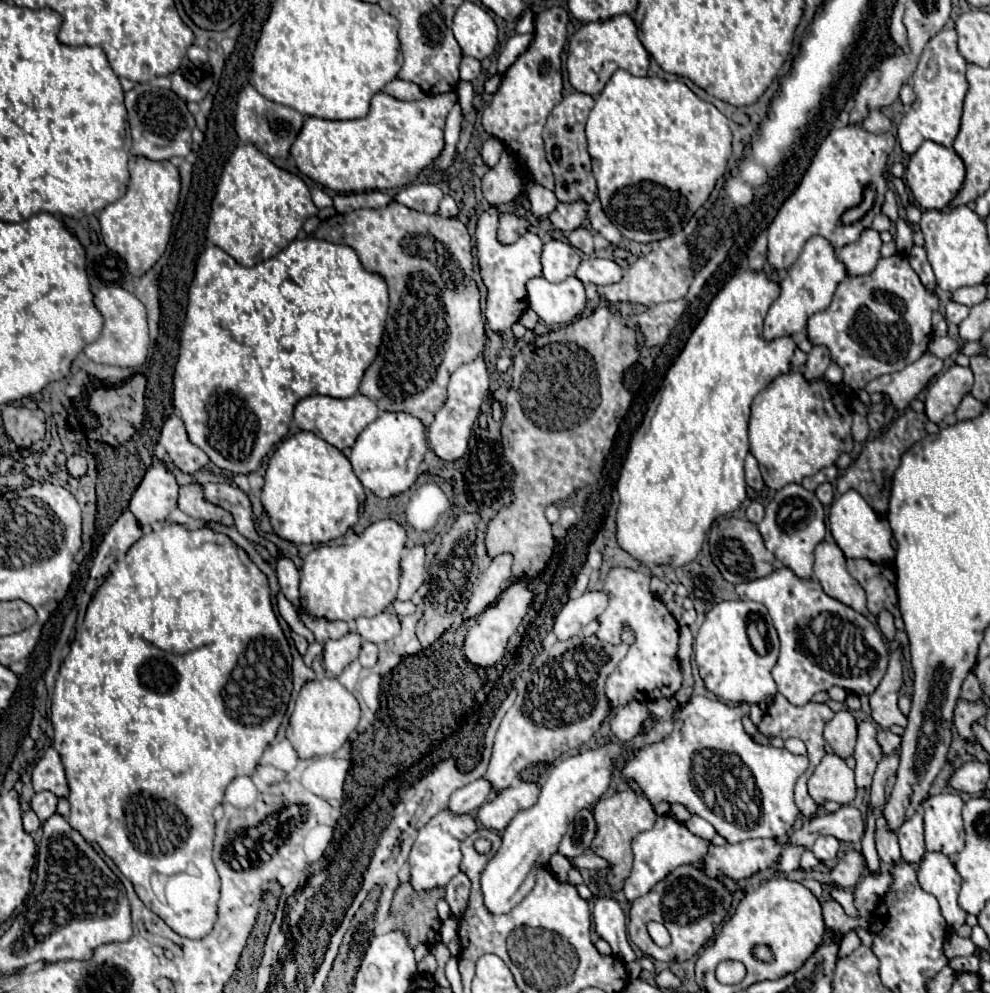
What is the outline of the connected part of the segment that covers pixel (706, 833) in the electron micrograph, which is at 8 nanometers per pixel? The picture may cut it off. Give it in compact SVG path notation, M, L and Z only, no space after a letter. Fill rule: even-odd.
M693 816L685 826L687 826L695 836L699 836L699 838L703 838L703 840L709 840L709 842L711 842L711 838L717 834L715 828L713 828L707 820L703 820L703 818L699 818L699 816Z

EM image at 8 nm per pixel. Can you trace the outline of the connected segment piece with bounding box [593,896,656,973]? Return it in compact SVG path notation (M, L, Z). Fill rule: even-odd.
M597 898L595 910L593 910L593 924L599 938L609 942L613 948L613 956L621 958L623 962L638 962L644 970L655 973L655 966L651 958L637 956L627 940L627 926L625 926L625 914L621 906L613 898Z

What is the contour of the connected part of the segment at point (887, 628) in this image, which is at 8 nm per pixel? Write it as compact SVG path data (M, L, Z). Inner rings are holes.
M883 610L883 612L877 616L877 624L879 624L883 636L891 642L891 640L895 638L895 626L893 626L893 616L891 616L891 612Z

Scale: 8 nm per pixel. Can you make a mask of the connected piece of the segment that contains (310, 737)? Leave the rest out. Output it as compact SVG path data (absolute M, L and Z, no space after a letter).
M325 676L321 680L309 680L303 684L297 696L295 710L287 726L287 740L293 744L299 758L327 756L337 752L347 742L349 734L357 728L357 722L359 702L337 678Z

